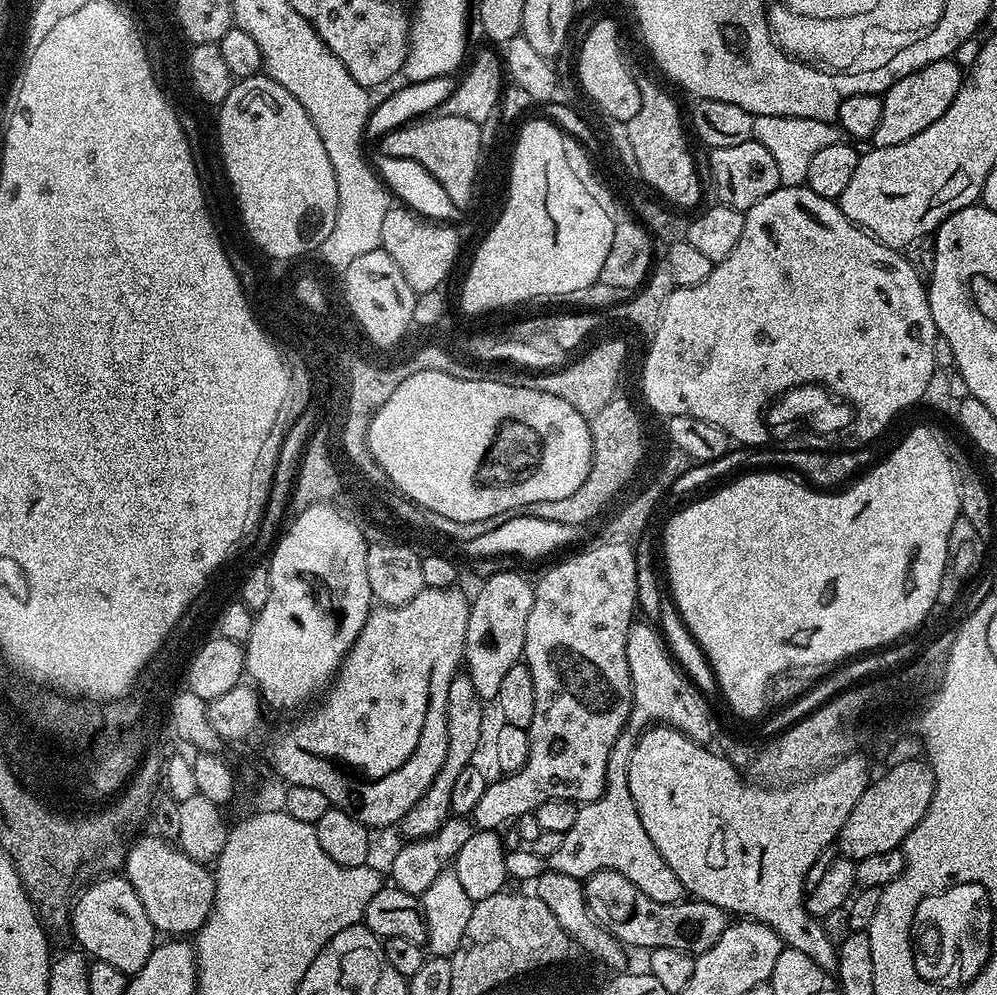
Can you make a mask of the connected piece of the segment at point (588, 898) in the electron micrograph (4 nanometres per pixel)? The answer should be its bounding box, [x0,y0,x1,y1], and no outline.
[582,872,729,957]

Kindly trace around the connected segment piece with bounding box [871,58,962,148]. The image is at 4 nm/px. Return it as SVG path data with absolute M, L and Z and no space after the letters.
M952 58L930 62L930 66L922 66L922 70L914 70L894 81L887 92L883 93L882 122L878 122L878 130L874 130L871 143L878 148L898 146L914 138L914 134L922 134L930 122L938 122L938 118L946 114L961 83L962 69Z

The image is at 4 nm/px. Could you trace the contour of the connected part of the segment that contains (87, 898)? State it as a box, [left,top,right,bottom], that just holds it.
[70,874,158,974]

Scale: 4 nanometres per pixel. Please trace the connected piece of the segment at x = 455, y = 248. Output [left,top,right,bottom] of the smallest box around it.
[381,206,460,293]

